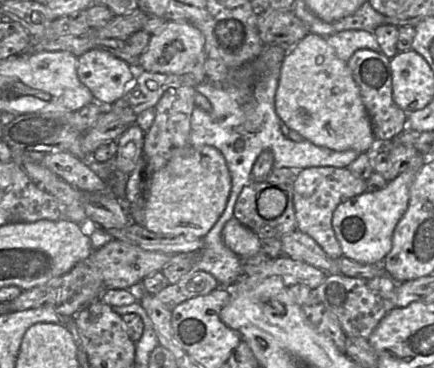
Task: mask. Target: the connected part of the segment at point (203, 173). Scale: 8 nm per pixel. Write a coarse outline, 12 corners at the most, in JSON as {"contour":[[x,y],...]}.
{"contour":[[215,147],[175,150],[148,180],[143,226],[203,239],[231,186]]}

